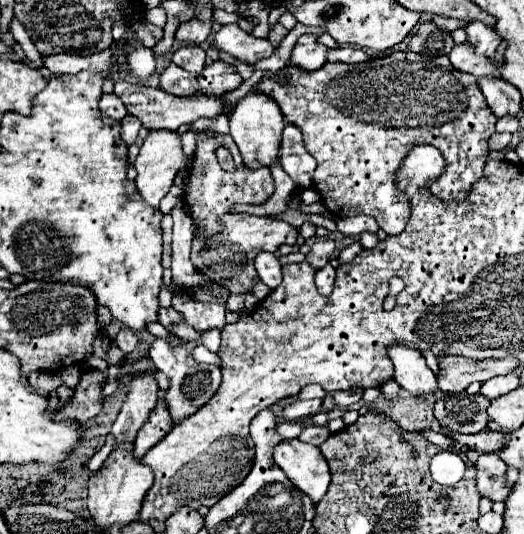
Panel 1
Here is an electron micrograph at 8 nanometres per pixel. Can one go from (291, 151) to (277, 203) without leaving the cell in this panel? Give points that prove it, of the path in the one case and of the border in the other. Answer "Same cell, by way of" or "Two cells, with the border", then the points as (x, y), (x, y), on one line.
Two cells, with the border (278, 163), (281, 164), (282, 169), (284, 169), (284, 171), (292, 178), (292, 181), (294, 181), (299, 190)

